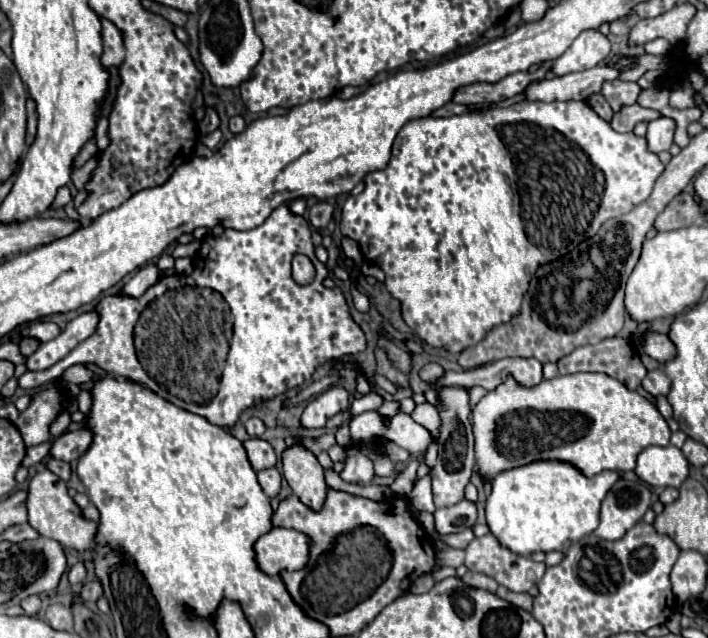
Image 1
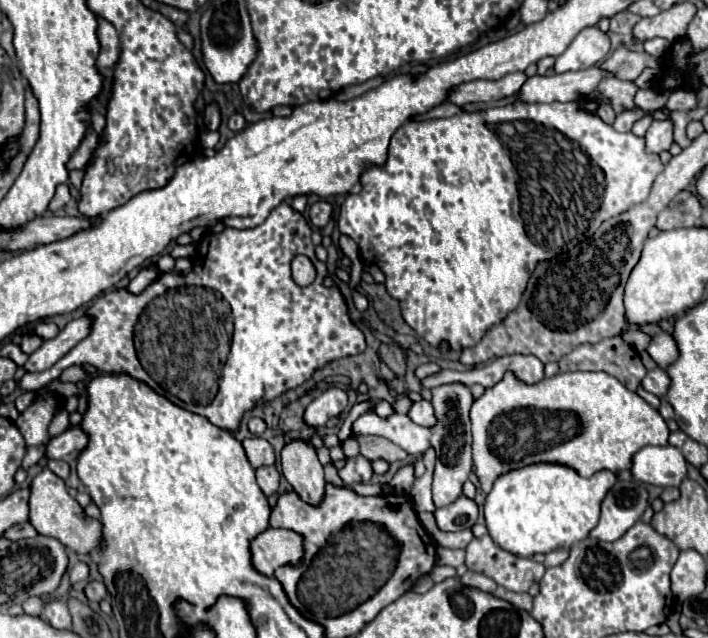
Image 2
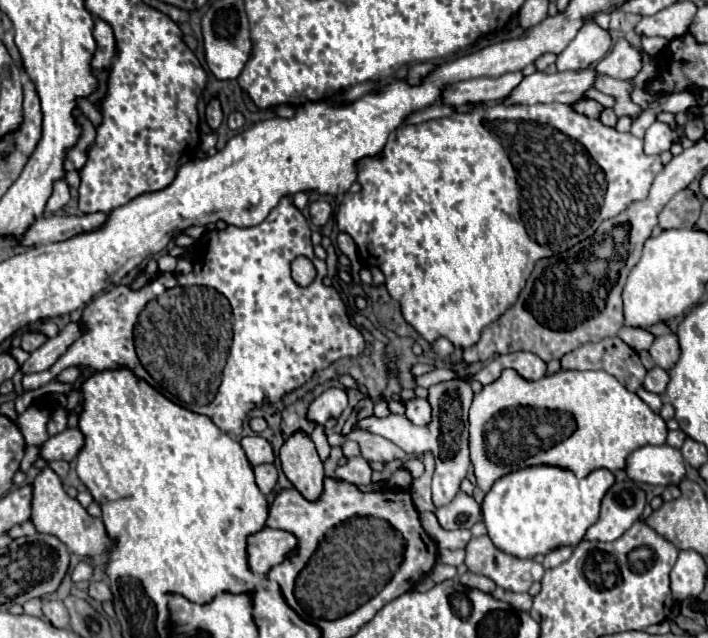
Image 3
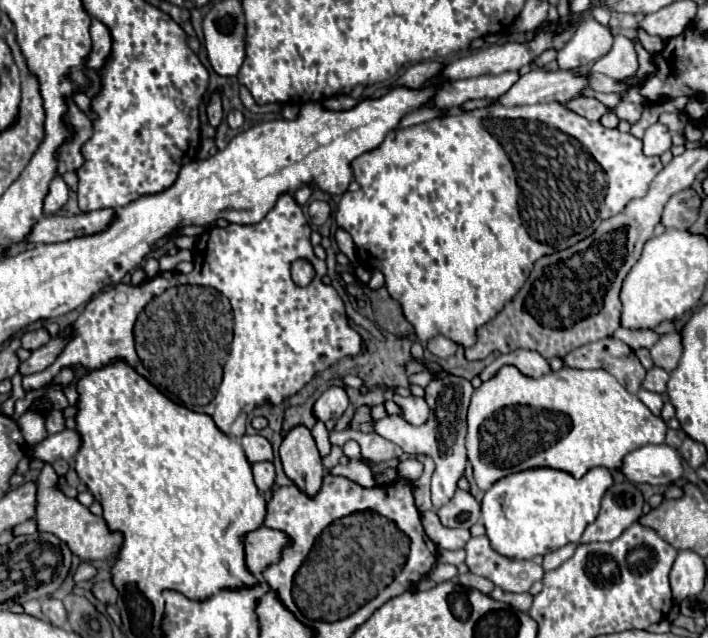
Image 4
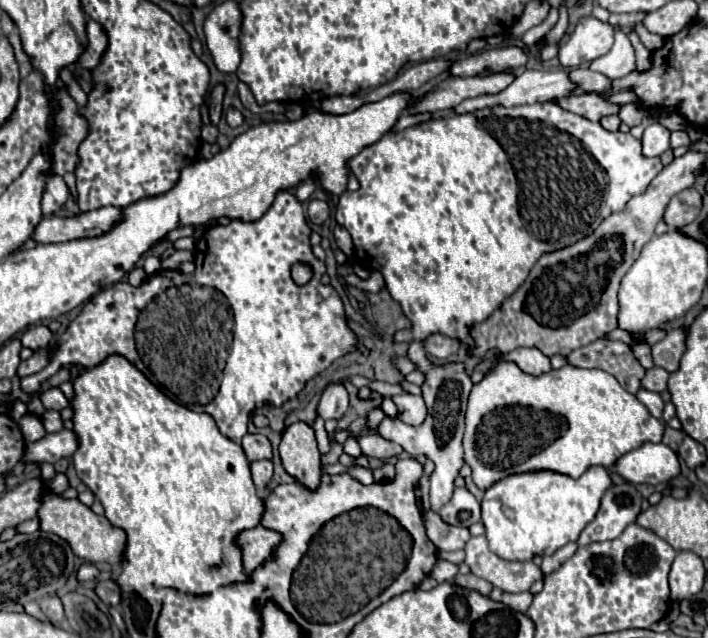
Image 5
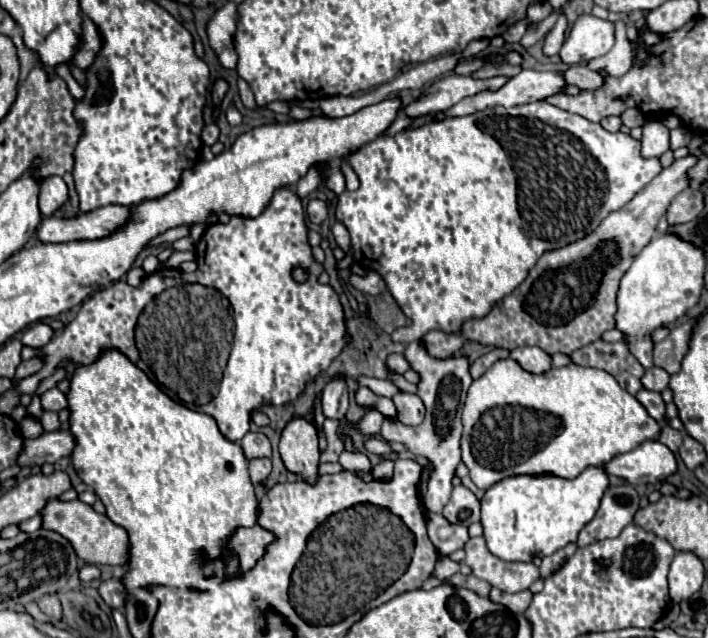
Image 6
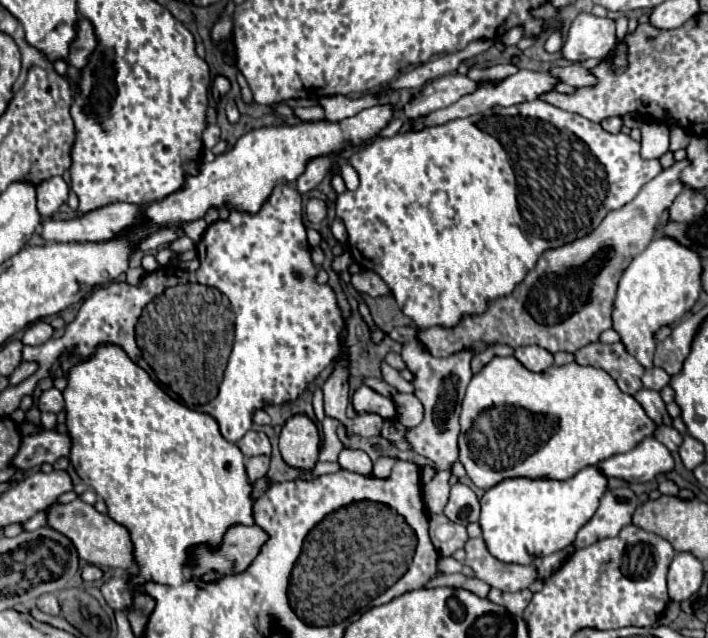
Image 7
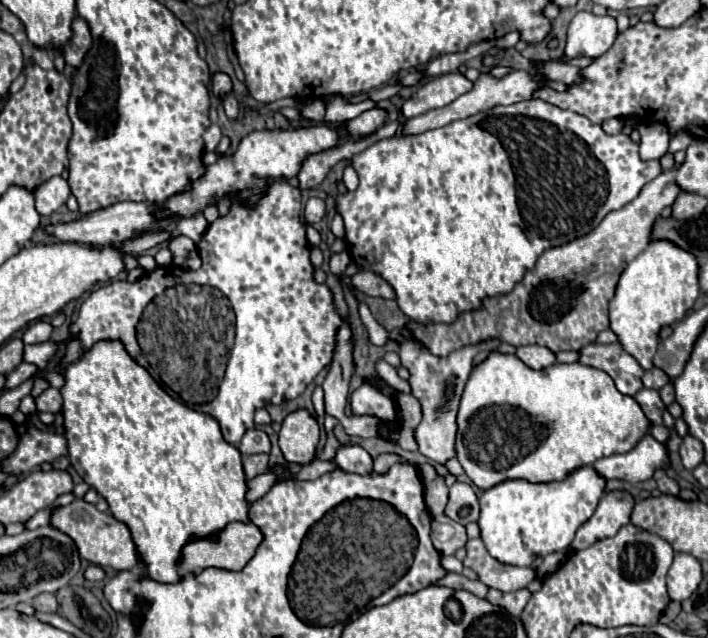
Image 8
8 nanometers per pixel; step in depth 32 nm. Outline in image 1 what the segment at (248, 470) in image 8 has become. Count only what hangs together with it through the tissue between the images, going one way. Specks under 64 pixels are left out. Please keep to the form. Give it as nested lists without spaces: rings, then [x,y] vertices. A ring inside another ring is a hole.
[[[264,468],[258,472],[258,484],[262,486],[264,494],[270,498],[274,498],[280,492],[280,480],[282,476],[276,468]]]

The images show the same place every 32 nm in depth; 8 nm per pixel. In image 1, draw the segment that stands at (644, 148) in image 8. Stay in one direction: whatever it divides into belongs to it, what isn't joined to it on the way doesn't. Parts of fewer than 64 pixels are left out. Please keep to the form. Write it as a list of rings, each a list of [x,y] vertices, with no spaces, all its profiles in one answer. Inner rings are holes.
[[[658,118],[652,120],[648,124],[648,132],[646,132],[646,140],[648,140],[648,150],[650,152],[662,152],[662,150],[670,150],[672,146],[672,138],[674,138],[674,120],[670,118]]]

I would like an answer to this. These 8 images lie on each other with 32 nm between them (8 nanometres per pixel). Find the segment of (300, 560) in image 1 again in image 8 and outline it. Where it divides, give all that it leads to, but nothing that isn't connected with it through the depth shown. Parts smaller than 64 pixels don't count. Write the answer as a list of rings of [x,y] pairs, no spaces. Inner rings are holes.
[[[232,522],[224,528],[224,532],[220,532],[220,536],[216,536],[216,540],[192,540],[192,544],[184,546],[184,560],[180,560],[180,576],[198,574],[210,566],[226,570],[242,570],[246,562],[254,556],[260,542],[262,542],[262,532],[254,524]]]

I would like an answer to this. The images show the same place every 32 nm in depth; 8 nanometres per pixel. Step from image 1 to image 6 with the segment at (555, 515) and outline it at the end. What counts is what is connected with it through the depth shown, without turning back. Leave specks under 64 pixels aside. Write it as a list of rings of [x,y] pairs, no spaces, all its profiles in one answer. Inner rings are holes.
[[[586,468],[572,480],[556,476],[510,476],[486,490],[482,502],[482,528],[488,550],[506,562],[530,562],[534,556],[550,556],[570,542],[576,542],[578,532],[592,520],[600,506],[600,498],[608,488],[608,476],[602,468]]]

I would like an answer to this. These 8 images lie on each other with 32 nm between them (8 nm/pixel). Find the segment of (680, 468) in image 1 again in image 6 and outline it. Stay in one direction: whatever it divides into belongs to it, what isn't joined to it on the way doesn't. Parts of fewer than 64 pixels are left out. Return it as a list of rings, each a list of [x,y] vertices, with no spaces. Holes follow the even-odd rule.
[[[644,440],[638,448],[624,456],[616,456],[616,460],[610,460],[602,468],[606,474],[620,476],[628,484],[654,484],[676,472],[676,458],[662,442]]]

